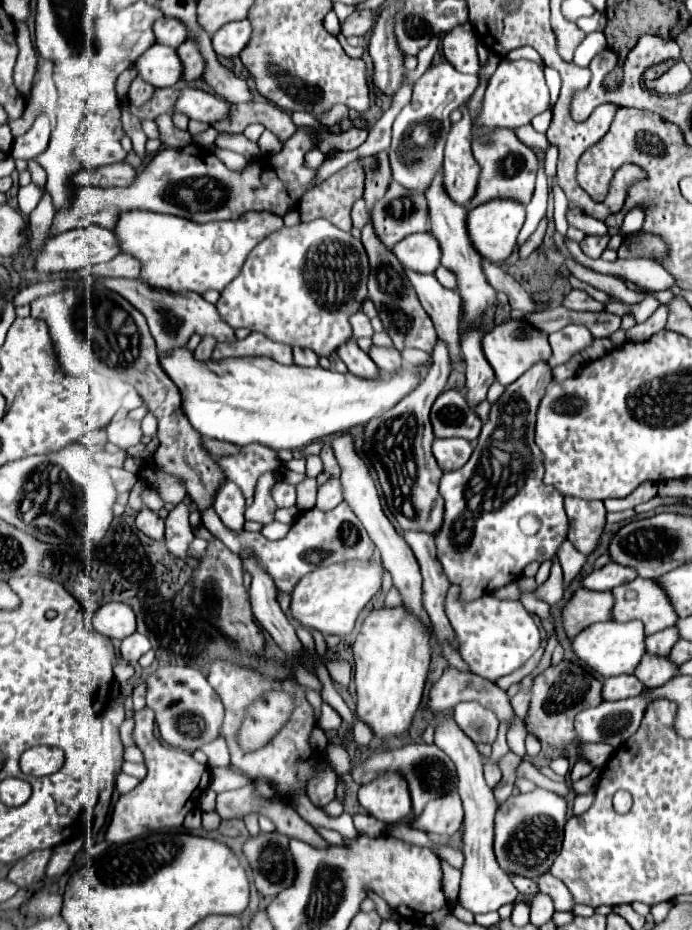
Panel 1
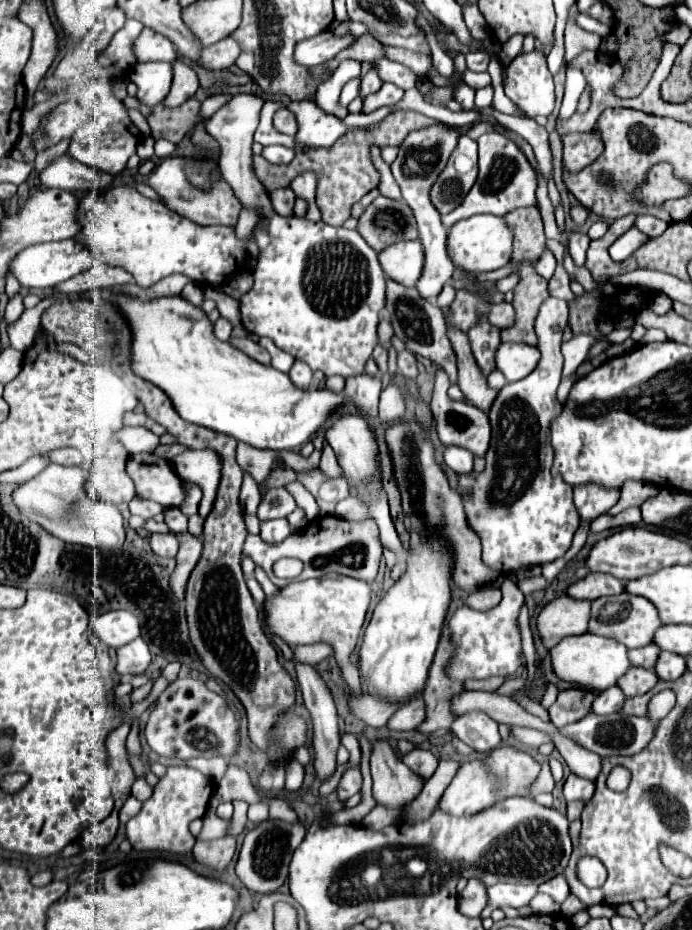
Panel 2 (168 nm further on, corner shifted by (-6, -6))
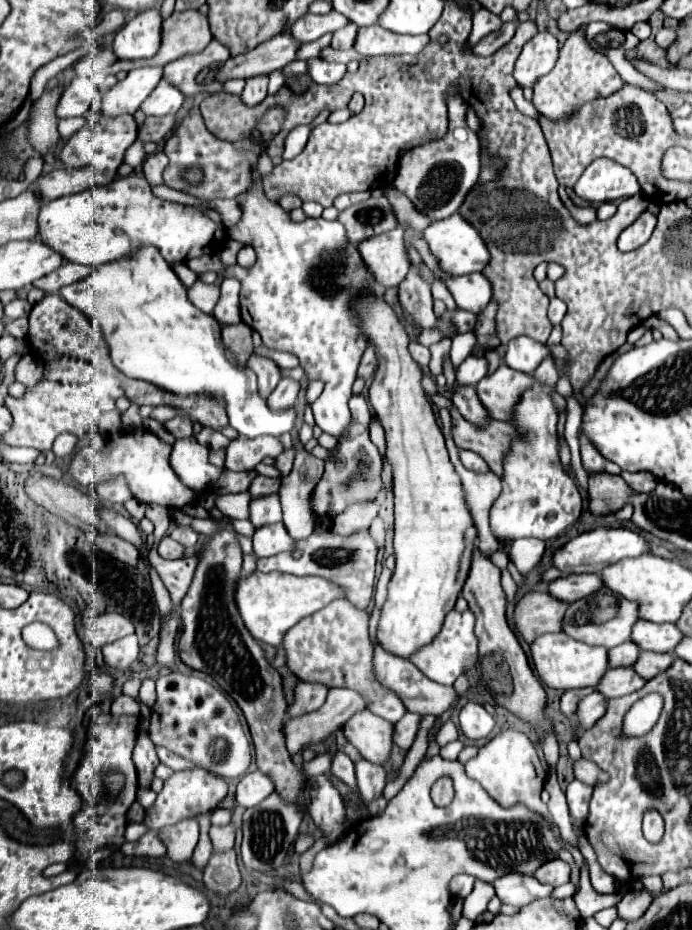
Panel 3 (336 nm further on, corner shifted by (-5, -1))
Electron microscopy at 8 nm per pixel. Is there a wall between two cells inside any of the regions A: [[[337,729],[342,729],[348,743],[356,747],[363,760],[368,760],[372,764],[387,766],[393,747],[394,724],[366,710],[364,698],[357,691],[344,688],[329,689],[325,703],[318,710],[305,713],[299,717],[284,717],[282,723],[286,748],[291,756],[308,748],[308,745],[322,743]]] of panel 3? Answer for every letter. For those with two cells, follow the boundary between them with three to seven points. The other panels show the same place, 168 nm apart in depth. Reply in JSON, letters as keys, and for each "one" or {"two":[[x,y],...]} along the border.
{"A":{"two":[[365,710],[356,711],[341,728]]}}

